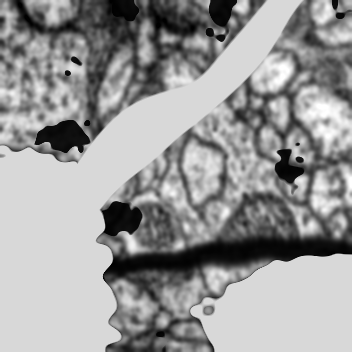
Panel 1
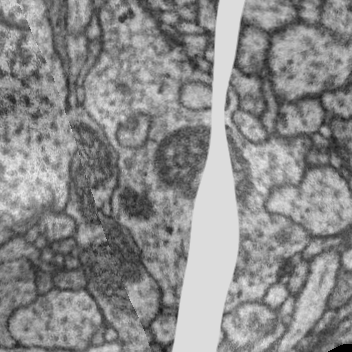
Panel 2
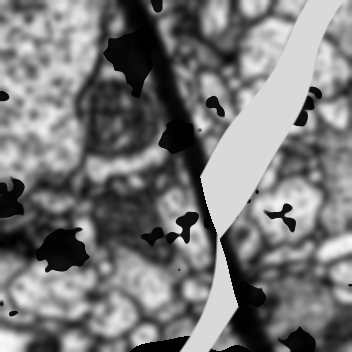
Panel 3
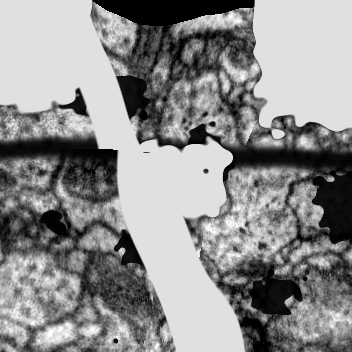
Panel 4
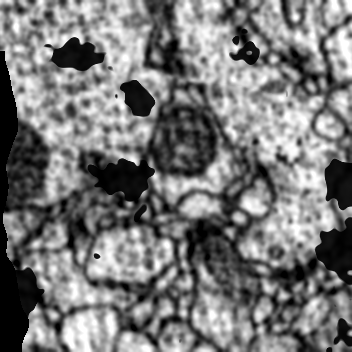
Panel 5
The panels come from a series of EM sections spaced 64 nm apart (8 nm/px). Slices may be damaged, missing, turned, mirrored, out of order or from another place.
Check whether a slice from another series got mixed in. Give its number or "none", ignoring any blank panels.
none

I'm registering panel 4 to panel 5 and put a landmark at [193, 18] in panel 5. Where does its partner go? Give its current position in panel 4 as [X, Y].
[183, 111]

